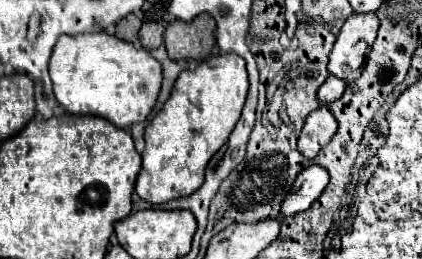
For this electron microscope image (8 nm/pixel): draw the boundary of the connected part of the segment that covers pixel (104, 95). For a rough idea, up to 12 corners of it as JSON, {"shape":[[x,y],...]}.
{"shape":[[107,32],[61,36],[49,74],[69,114],[147,120],[163,78]]}

